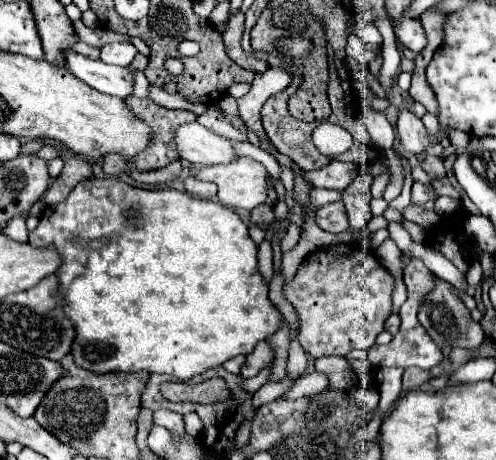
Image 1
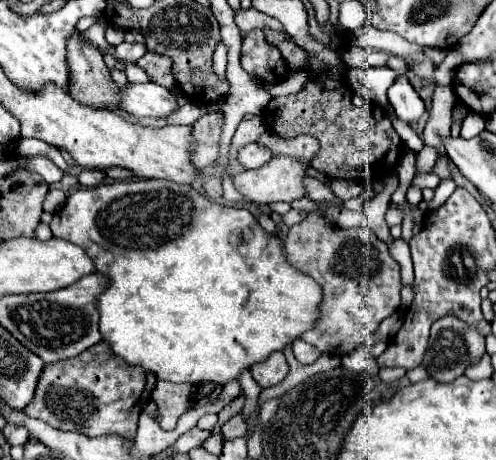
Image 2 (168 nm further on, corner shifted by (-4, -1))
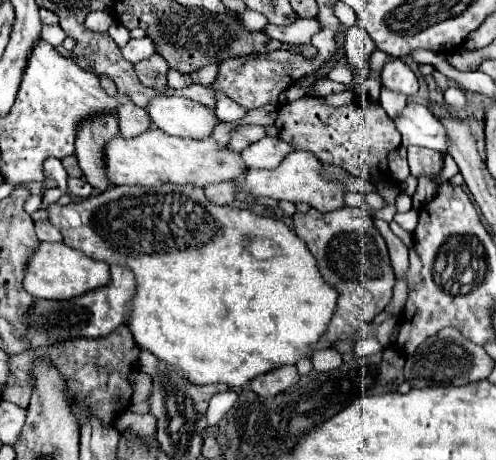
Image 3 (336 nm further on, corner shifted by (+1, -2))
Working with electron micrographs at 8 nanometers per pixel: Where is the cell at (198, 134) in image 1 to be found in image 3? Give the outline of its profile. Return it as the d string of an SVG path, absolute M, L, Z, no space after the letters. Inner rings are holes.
M265 136L259 142L247 146L241 154L247 162L247 168L277 168L293 150L295 148L283 138Z

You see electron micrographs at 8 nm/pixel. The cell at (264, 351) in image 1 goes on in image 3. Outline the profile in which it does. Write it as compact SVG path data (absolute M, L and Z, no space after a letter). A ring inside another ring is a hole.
M283 366L279 370L273 370L271 374L263 374L255 380L251 380L251 390L259 396L275 396L279 392L289 390L299 382L299 372L295 366Z

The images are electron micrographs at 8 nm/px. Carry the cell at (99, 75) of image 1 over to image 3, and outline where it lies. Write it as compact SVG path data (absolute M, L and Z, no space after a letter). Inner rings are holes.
M159 96L149 102L151 122L171 136L209 138L217 126L217 116L203 104L181 96Z

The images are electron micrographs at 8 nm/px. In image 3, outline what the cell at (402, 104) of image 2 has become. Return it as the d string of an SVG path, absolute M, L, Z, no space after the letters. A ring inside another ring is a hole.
M391 56L385 62L385 66L381 70L381 76L383 76L383 84L389 90L403 92L405 96L415 96L417 94L417 76L413 74L411 66L403 58Z

